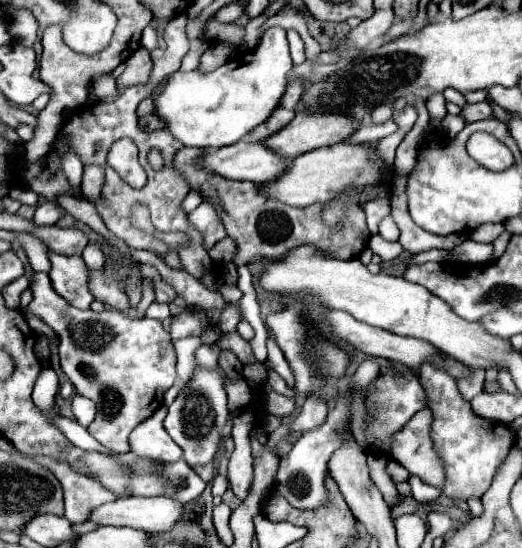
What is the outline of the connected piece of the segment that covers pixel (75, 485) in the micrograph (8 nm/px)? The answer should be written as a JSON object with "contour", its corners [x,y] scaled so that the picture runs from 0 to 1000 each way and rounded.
{"contour":[[[67,834],[67,841],[90,849],[90,856],[98,856],[102,867],[121,881],[125,943],[136,954],[163,954],[178,929],[186,929],[197,918],[228,911],[228,903],[197,889],[190,878],[140,859],[128,845],[98,845],[94,838],[82,834]]]}

